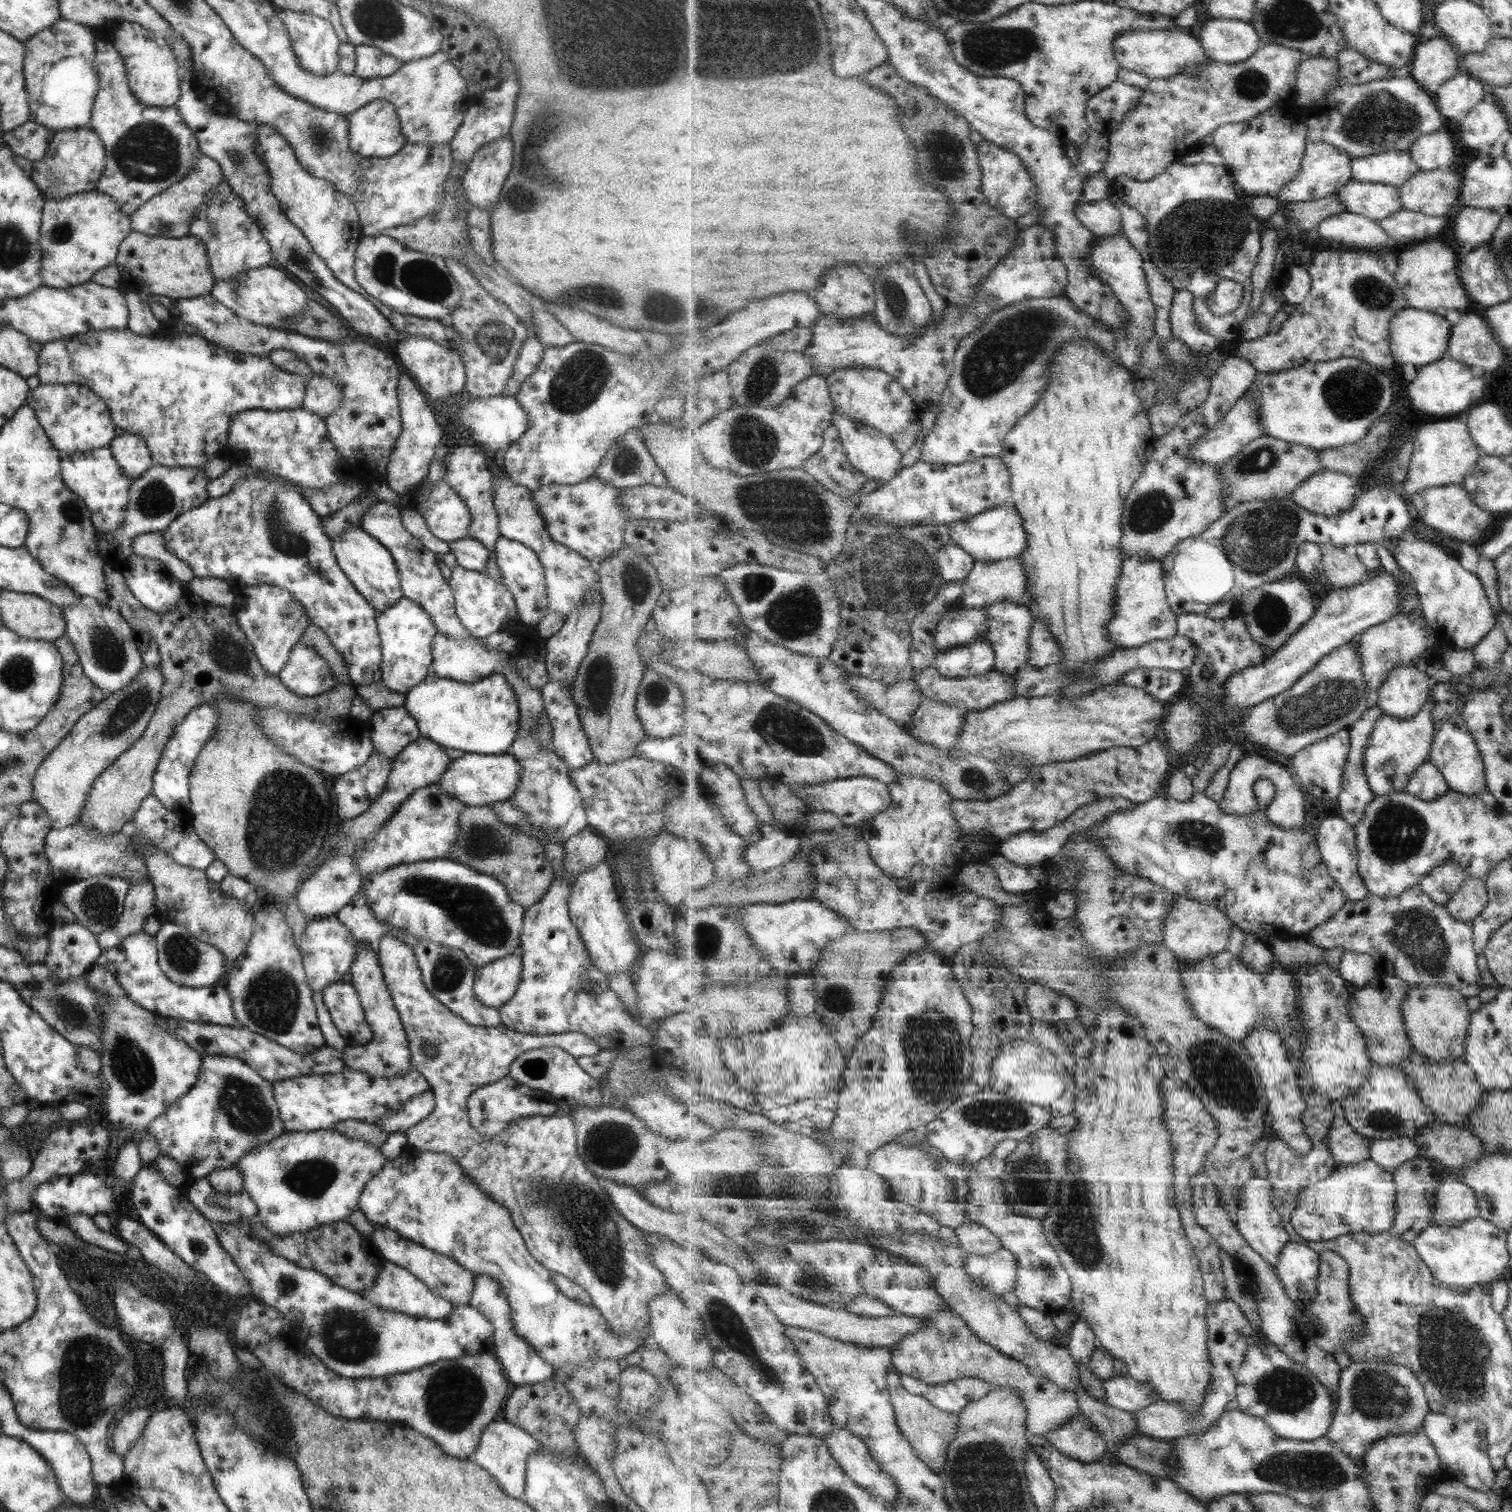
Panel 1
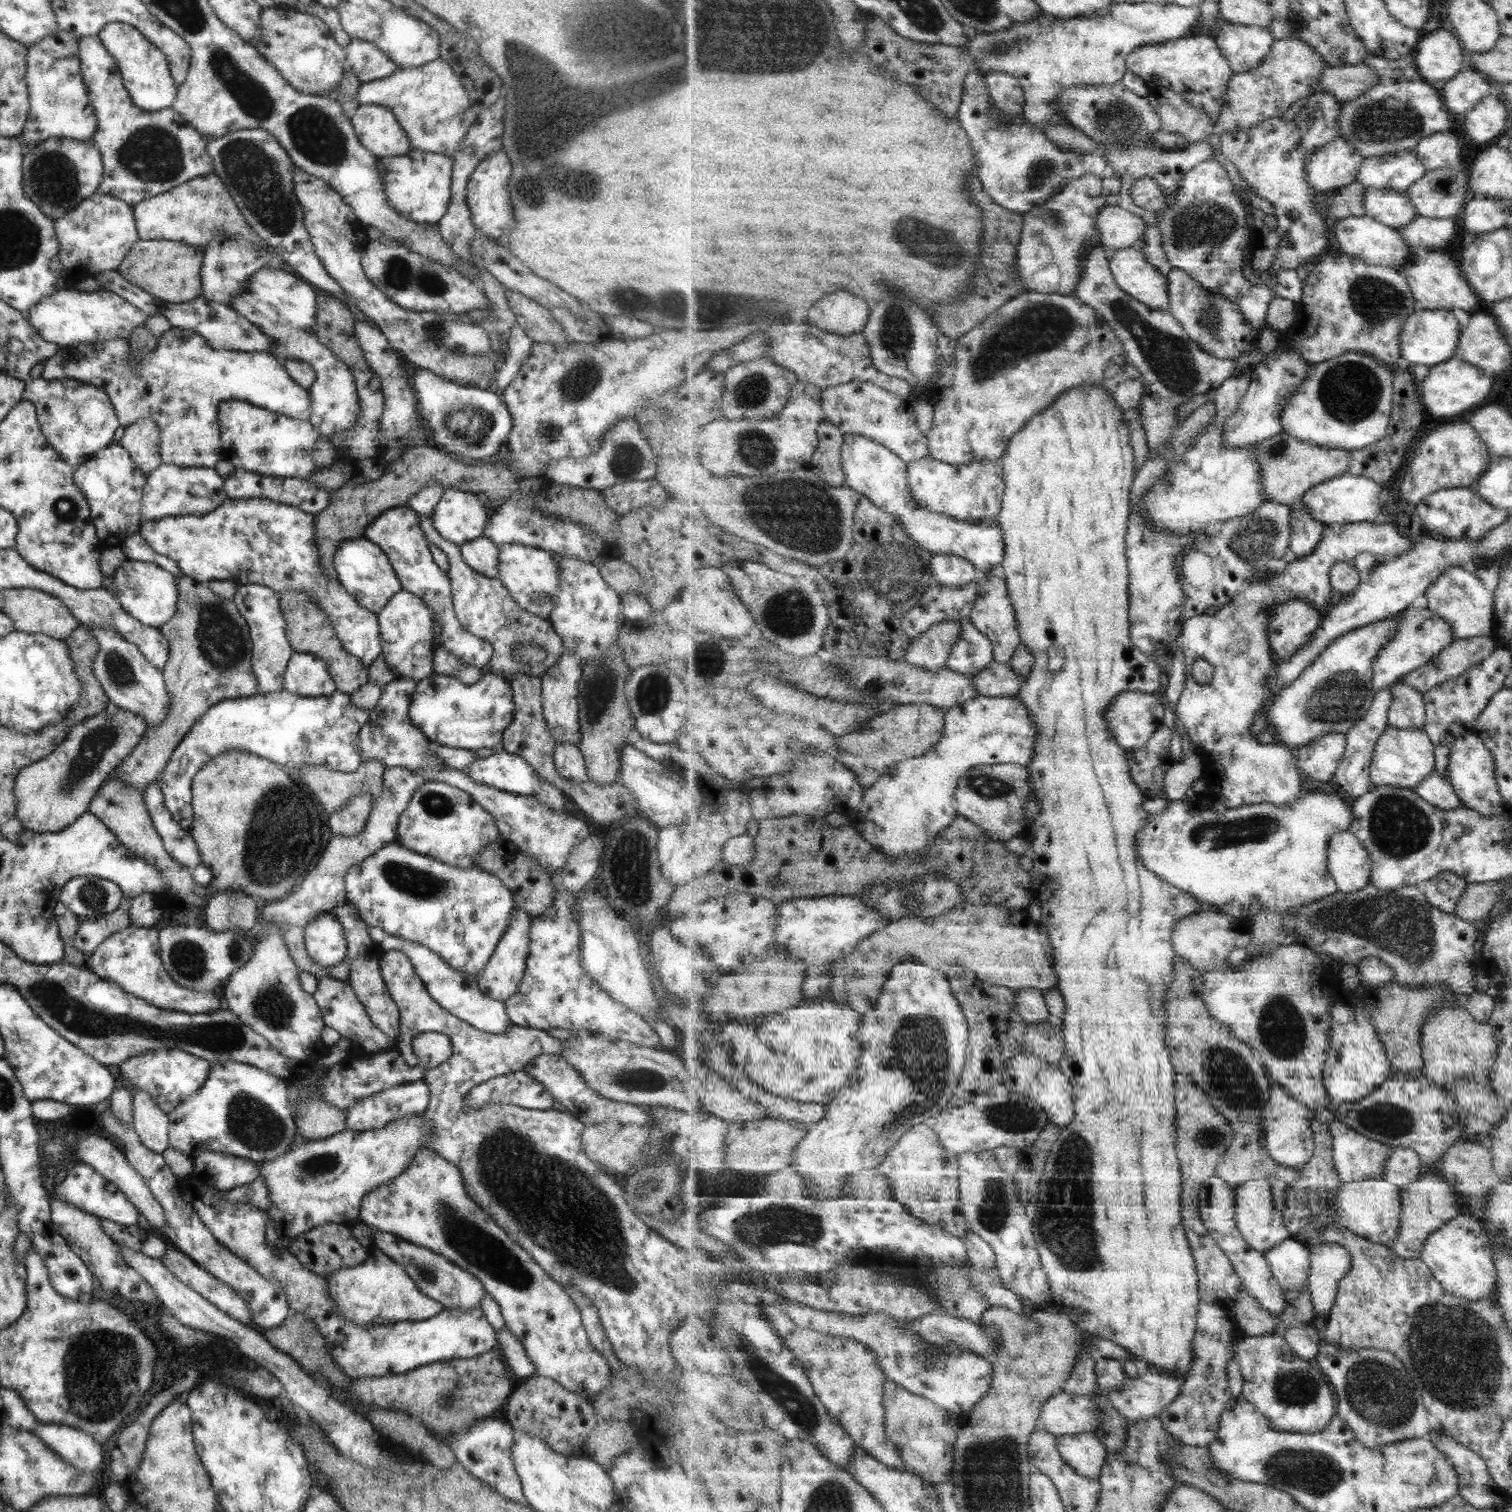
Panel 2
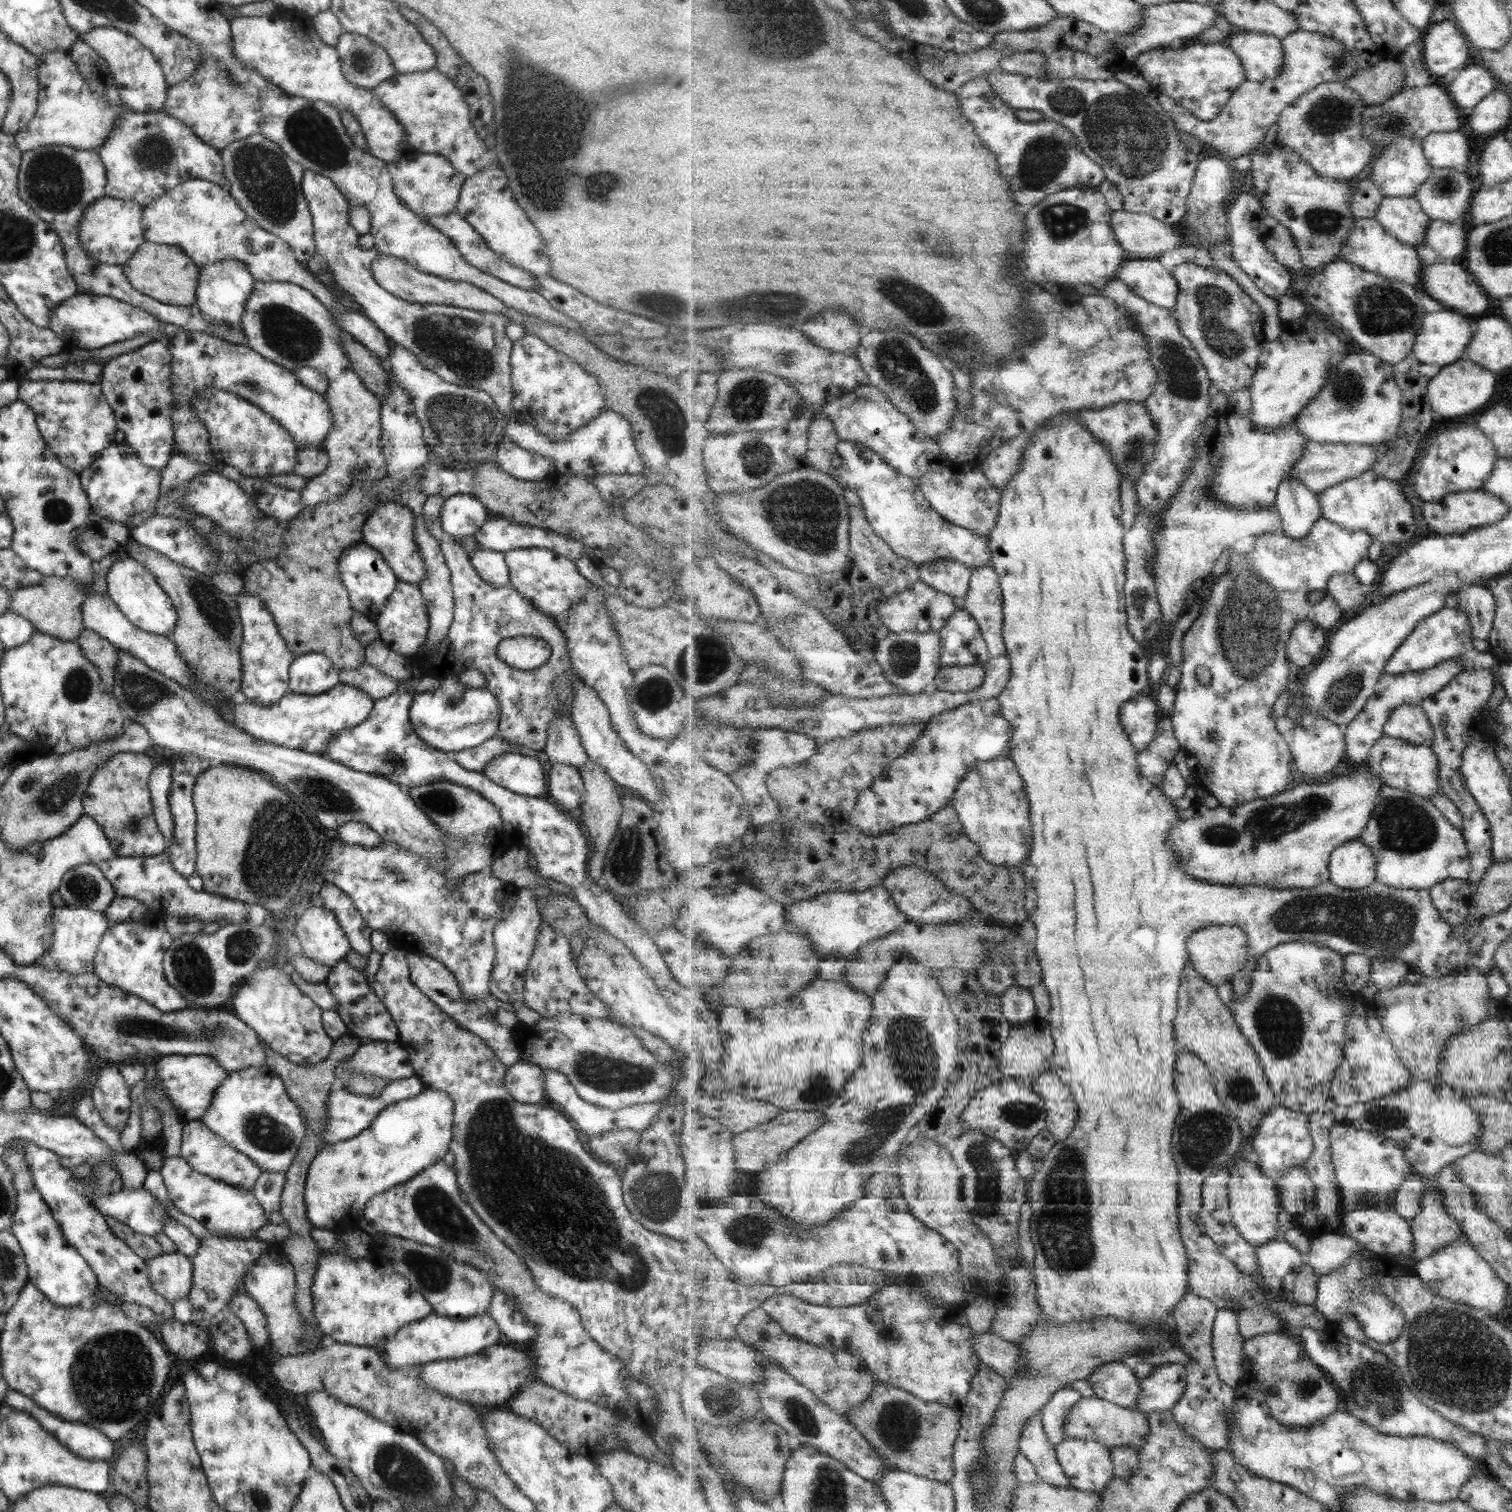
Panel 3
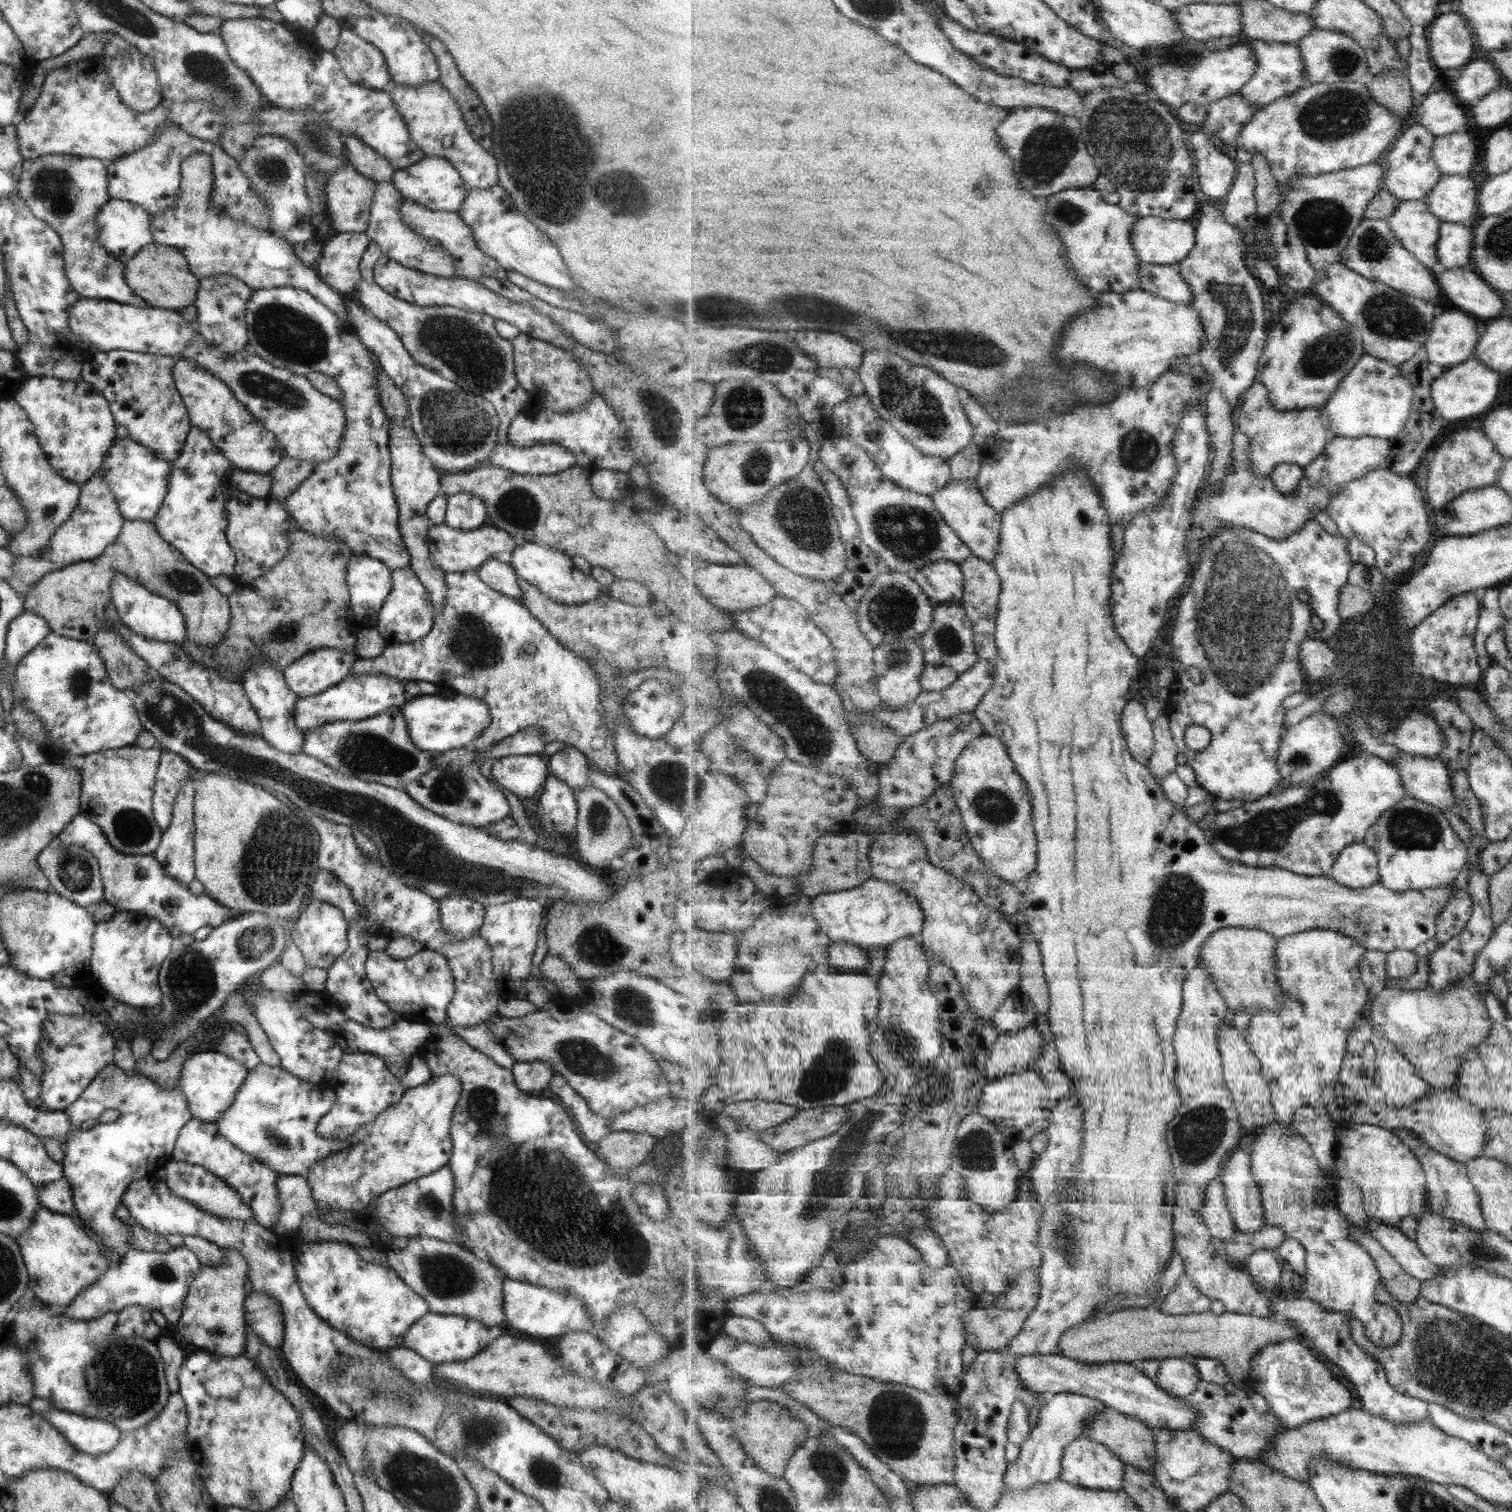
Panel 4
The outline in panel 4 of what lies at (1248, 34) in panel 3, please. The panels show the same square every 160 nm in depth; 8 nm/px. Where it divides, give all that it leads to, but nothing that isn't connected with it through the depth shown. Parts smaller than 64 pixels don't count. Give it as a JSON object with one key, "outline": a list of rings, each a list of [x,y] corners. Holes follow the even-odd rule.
{"outline":[[[1253,39],[1249,45],[1256,52],[1258,67],[1251,81],[1240,90],[1249,102],[1256,106],[1267,106],[1283,97],[1291,96],[1309,85],[1305,72],[1305,61],[1299,45],[1289,45]]]}

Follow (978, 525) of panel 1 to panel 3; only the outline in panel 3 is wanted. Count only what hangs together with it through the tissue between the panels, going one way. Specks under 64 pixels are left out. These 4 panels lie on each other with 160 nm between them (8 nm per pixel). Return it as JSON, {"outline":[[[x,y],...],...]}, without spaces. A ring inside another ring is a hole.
{"outline":[[[841,439],[832,458],[831,475],[838,483],[841,483],[842,487],[857,491],[864,503],[865,515],[869,516],[869,520],[872,520],[871,523],[875,527],[876,533],[880,534],[897,554],[910,558],[920,566],[937,559],[953,559],[969,567],[991,564],[992,550],[987,536],[975,534],[972,530],[949,522],[948,519],[935,511],[928,499],[924,497],[918,479],[905,476],[899,470],[895,470],[872,447],[865,446],[864,443]]]}

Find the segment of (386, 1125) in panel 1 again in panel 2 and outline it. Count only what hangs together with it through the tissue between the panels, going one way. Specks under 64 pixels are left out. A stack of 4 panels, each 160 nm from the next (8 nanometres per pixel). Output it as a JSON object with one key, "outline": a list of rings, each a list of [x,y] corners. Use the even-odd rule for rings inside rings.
{"outline":[[[421,1081],[403,1083],[368,1097],[355,1101],[352,1105],[346,1106],[344,1130],[361,1132],[373,1130],[385,1126],[391,1121],[400,1119],[405,1115],[421,1115],[429,1102],[429,1091],[427,1085]]]}

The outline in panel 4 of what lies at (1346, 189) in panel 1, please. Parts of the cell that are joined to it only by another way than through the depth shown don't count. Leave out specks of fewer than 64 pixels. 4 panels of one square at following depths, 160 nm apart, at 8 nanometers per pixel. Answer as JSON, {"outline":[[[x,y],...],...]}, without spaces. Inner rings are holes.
{"outline":[[[1400,200],[1395,214],[1387,222],[1403,247],[1431,271],[1438,269],[1437,242],[1442,221],[1429,210],[1426,200]]]}

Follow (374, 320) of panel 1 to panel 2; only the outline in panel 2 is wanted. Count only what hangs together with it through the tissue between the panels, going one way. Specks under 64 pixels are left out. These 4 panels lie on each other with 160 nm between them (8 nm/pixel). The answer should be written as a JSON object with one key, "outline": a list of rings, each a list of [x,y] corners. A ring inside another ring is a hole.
{"outline":[[[243,129],[219,138],[203,137],[208,140],[206,151],[213,159],[214,175],[224,182],[231,200],[254,234],[267,242],[273,252],[279,254],[284,266],[289,266],[305,283],[317,286],[349,307],[355,306],[349,295],[327,275],[315,255],[303,224],[303,211],[294,197],[292,162],[273,135],[263,129]]]}

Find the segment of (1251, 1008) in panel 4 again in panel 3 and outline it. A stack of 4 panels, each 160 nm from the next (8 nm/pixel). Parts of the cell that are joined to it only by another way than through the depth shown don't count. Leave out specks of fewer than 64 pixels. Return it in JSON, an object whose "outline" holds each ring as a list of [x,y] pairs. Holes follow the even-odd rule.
{"outline":[[[1212,924],[1194,932],[1188,940],[1190,965],[1200,971],[1215,986],[1231,982],[1250,959],[1248,934],[1239,925]]]}

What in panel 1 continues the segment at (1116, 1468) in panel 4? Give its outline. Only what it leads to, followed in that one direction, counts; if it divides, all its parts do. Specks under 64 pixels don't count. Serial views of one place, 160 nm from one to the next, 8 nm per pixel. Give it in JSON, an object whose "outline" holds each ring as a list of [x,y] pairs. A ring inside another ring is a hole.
{"outline":[[[1078,1414],[1047,1434],[1048,1441],[1063,1454],[1081,1462],[1095,1462],[1106,1454],[1104,1435],[1083,1414]]]}

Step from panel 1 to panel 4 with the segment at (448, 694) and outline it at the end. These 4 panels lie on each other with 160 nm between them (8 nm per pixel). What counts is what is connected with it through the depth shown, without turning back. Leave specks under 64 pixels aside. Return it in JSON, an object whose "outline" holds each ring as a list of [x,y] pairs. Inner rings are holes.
{"outline":[[[437,694],[419,696],[408,700],[399,709],[411,743],[425,754],[439,754],[445,750],[469,747],[490,722],[485,703],[463,694],[455,694],[453,697],[440,697]]]}

